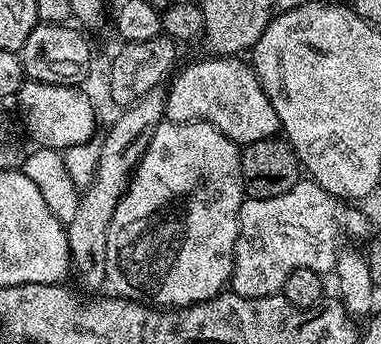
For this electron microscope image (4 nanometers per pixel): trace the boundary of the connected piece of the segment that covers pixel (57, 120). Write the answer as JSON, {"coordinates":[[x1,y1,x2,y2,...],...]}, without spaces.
{"coordinates":[[27,79,16,95,18,108,22,111,20,120,24,125,25,135,29,139,31,136,35,145,57,150,90,140,95,135,94,104,82,90,78,86,45,84,39,80]]}

